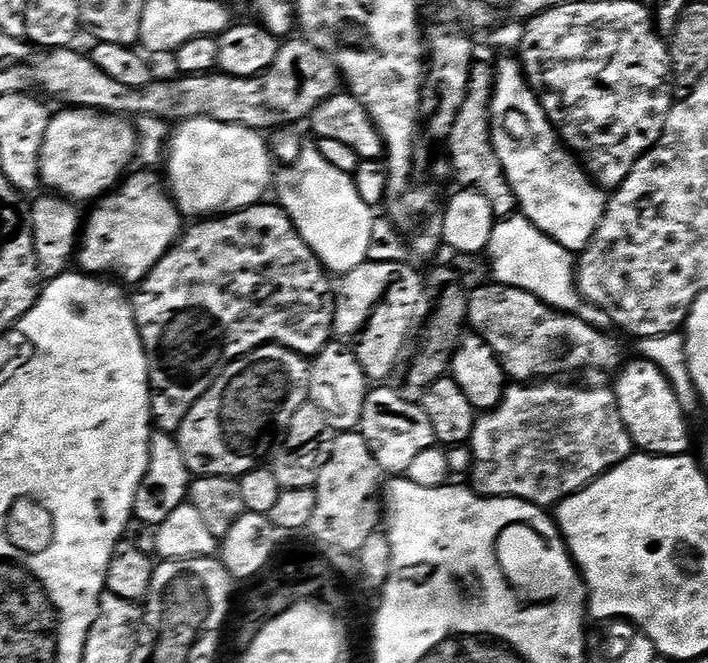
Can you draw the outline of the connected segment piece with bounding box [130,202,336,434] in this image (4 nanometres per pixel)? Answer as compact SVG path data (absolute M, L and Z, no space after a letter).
M261 202L244 208L241 212L229 212L217 215L215 218L204 218L192 229L185 231L176 244L167 254L146 274L146 278L135 285L131 293L132 313L138 326L138 334L144 343L144 353L148 359L148 386L152 389L152 422L161 432L179 432L186 414L210 390L210 386L220 376L220 372L227 364L233 364L238 358L250 354L254 349L262 347L264 344L281 344L283 348L288 348L291 352L297 352L299 356L311 358L317 356L326 345L330 343L334 336L334 325L336 323L336 293L334 291L334 280L326 271L320 259L306 246L304 239L298 234L298 230L292 225L292 220L284 213L284 209L279 203Z

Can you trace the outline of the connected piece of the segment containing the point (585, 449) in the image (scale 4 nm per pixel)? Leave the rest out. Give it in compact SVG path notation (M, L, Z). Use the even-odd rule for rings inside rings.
M552 378L543 382L509 383L498 406L477 419L470 441L470 484L479 495L525 500L548 510L633 455L634 445L611 387L575 388L572 384L560 383L564 382Z

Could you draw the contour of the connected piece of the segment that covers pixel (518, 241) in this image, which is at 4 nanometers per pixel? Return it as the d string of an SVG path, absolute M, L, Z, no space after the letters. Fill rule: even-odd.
M513 214L497 219L492 227L486 256L490 261L490 272L495 283L505 284L507 288L526 290L550 307L557 308L559 312L581 316L586 323L593 324L596 328L609 327L608 317L580 295L580 289L576 286L573 253L551 240L542 230L538 230L538 226L534 226L524 215Z

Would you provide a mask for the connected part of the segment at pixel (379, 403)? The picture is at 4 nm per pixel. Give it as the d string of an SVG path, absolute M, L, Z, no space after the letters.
M376 386L371 389L362 406L360 431L370 446L370 454L378 462L381 473L406 474L417 454L422 450L430 450L436 444L434 426L430 426L430 418L426 418L423 403L404 395L403 391L388 386Z

